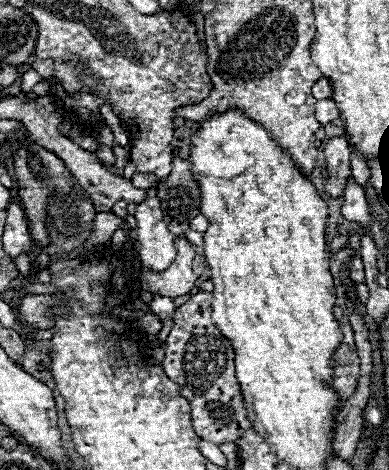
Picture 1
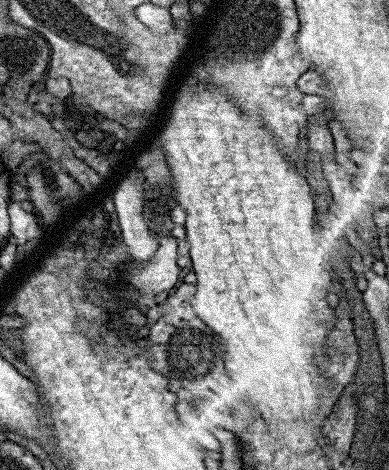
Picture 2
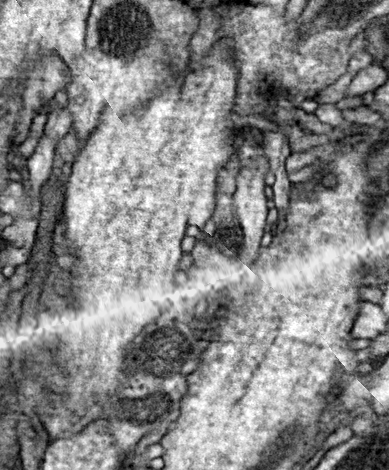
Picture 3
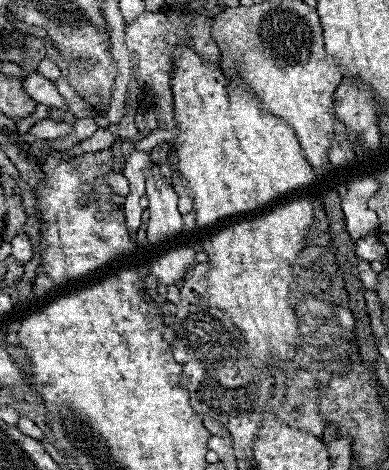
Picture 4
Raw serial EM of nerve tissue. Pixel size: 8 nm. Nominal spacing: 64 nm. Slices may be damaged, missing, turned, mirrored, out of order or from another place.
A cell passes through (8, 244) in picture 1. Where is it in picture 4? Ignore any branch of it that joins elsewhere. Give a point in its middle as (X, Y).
(23, 251)

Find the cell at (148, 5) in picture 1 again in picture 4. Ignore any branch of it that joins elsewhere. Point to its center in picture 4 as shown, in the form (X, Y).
(130, 4)

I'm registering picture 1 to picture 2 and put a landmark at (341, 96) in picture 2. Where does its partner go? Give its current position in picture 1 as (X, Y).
(356, 101)

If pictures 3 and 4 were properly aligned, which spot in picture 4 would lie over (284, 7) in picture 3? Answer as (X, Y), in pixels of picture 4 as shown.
(123, 15)

